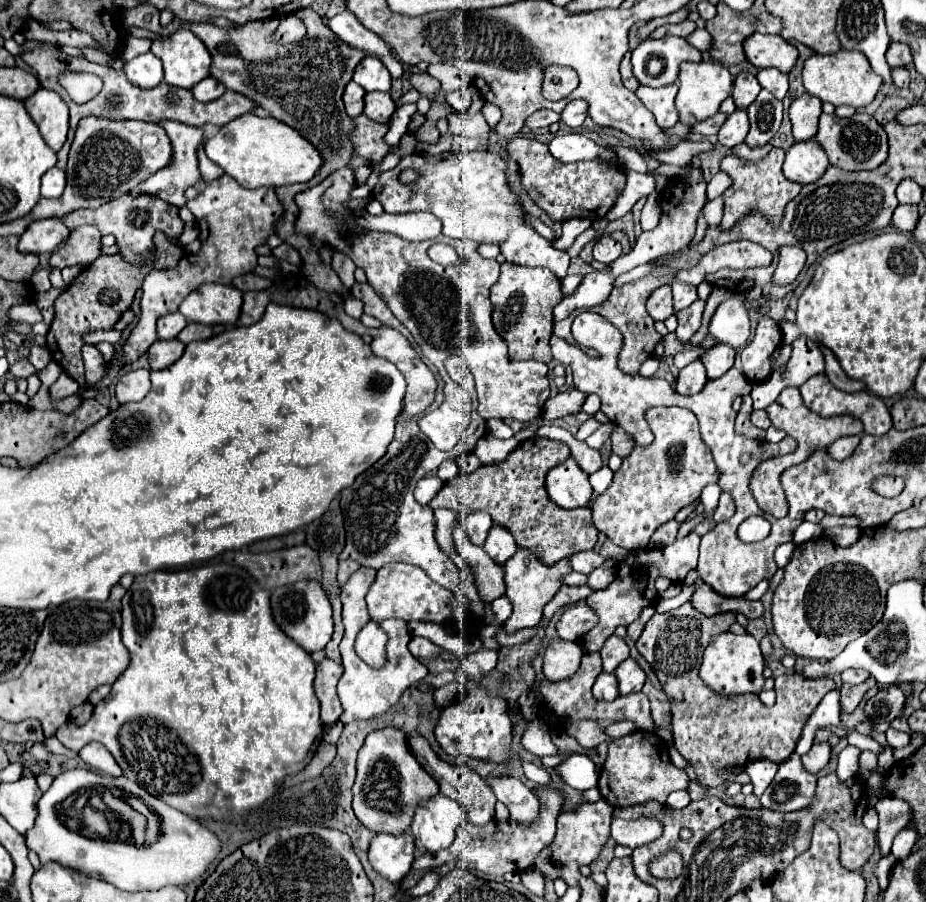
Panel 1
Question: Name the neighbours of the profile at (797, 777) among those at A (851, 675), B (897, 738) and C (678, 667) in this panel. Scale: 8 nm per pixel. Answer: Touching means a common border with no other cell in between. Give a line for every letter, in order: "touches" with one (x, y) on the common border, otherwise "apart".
A: apart
B: apart
C: touches (786, 758)

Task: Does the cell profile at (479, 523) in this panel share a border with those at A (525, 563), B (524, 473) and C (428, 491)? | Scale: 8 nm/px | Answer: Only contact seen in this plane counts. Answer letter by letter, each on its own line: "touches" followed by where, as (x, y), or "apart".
A: apart
B: touches (479, 510)
C: apart

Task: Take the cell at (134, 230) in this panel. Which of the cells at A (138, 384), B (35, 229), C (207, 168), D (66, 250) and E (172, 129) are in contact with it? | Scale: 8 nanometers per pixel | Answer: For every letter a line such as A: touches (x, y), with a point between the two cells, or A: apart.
A: apart
B: touches (65, 225)
C: apart
D: touches (89, 225)
E: touches (156, 197)

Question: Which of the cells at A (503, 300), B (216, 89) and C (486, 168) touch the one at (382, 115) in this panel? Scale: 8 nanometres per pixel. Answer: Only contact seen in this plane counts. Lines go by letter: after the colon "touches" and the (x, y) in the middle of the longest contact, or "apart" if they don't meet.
A: apart
B: apart
C: apart

